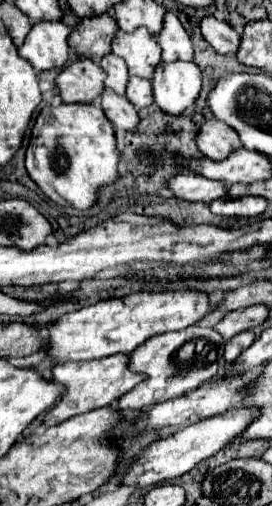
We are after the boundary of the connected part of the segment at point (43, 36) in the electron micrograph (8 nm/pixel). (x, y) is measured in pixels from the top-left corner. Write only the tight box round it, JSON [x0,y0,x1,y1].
[18,21,70,71]

